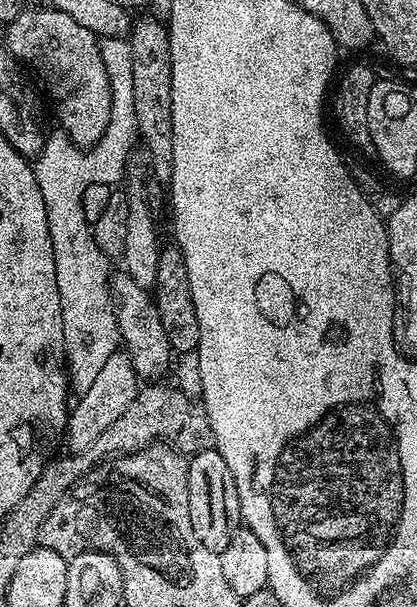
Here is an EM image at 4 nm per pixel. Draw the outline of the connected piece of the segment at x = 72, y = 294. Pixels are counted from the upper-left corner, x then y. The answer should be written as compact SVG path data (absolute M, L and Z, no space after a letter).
M101 37L100 54L102 63L106 66L106 75L110 79L112 92L112 110L108 130L102 135L98 144L91 147L76 145L67 135L49 136L44 142L42 151L34 158L38 191L42 191L42 203L46 203L50 243L54 247L54 271L58 283L58 295L62 303L62 327L64 328L62 348L68 384L71 392L76 395L85 393L94 384L94 379L98 376L98 371L102 371L106 359L110 359L110 355L114 355L121 344L116 315L110 308L110 268L108 269L110 261L104 256L98 243L94 243L92 226L82 211L82 195L87 187L93 186L94 183L115 186L116 180L125 176L126 166L130 161L128 156L132 153L132 147L138 143L134 111L134 59L130 56L128 37Z

